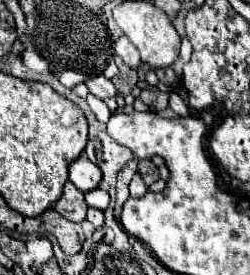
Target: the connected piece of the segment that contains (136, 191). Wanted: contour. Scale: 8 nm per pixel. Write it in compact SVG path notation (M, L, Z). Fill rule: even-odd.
M137 172L129 185L130 196L133 198L141 198L145 195L147 189L148 188L143 183L139 172Z

